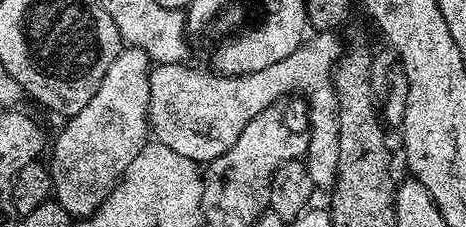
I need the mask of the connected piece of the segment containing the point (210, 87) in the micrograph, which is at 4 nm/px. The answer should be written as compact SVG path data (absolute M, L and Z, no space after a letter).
M334 31L315 32L299 49L292 51L280 63L272 63L272 67L264 67L264 71L242 73L239 77L225 77L223 73L193 69L190 63L176 65L155 64L150 70L150 112L148 125L153 136L164 147L172 147L176 155L184 155L199 163L209 163L216 160L244 131L244 127L252 118L264 111L270 105L281 102L281 97L289 93L303 93L310 104L310 137L304 141L304 160L308 167L308 175L312 175L312 183L319 190L333 190L334 180L338 174L340 163L340 127L338 126L338 100L334 94L334 66L344 52L344 41L338 38Z

